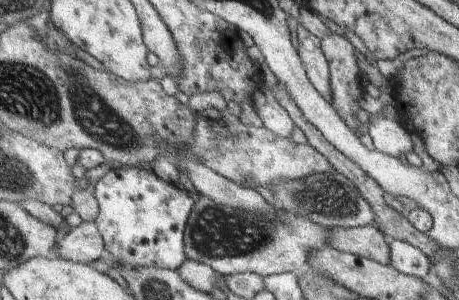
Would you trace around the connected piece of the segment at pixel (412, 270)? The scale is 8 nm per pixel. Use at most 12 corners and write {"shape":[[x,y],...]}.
{"shape":[[389,240],[388,265],[424,279],[429,258],[412,244]]}

